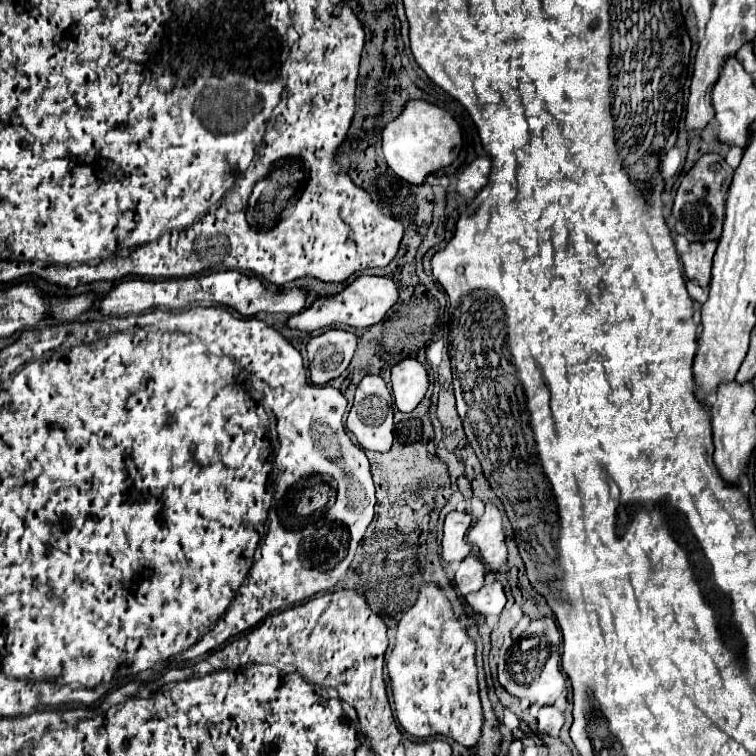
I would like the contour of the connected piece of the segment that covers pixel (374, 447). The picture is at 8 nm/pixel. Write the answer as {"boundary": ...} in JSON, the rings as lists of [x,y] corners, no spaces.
{"boundary":[[[367,375],[357,387],[353,407],[347,417],[349,431],[357,437],[359,445],[369,451],[389,451],[393,445],[393,397],[379,375]]]}

